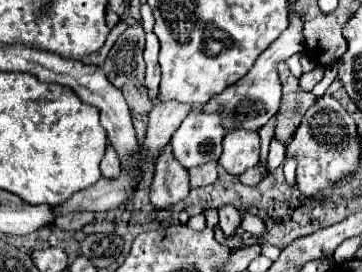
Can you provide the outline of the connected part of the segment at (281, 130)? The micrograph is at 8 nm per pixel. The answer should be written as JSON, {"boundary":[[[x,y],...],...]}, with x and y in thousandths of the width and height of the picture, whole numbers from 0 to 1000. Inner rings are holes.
{"boundary":[[[779,224],[768,239],[768,276],[773,276],[773,305],[779,305],[779,386],[768,408],[768,460],[757,482],[757,504],[779,526],[790,526],[790,511],[801,504],[801,489],[829,460],[840,415],[878,371],[862,342],[840,342],[823,320],[823,290],[801,268],[796,239]]]}

